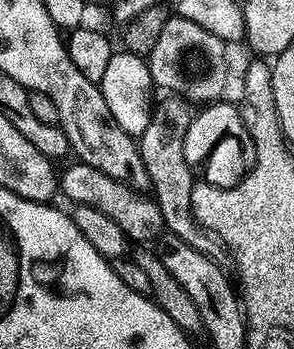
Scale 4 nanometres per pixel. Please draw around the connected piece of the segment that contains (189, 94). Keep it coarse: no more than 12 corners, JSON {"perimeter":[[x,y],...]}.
{"perimeter":[[168,17],[151,78],[188,103],[220,101],[228,43]]}

